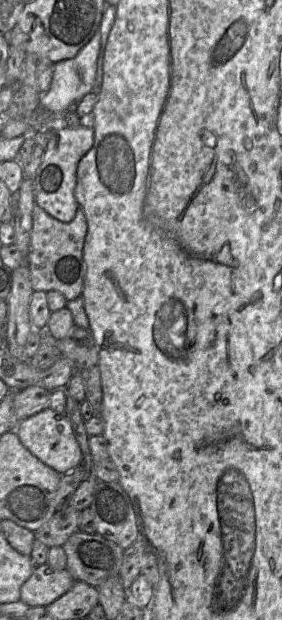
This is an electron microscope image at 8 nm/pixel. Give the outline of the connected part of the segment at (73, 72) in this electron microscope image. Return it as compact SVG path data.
M98 29L75 57L54 63L51 86L46 93L40 91L42 109L51 113L75 112L83 97L91 93L96 79L100 39Z

